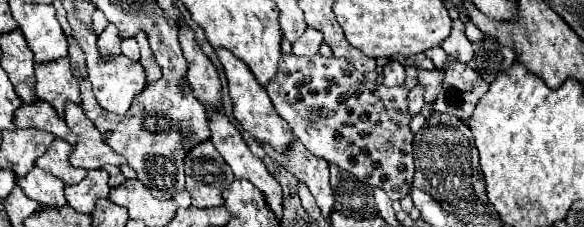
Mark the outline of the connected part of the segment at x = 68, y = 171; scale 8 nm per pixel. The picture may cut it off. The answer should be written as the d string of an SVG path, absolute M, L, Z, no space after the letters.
M55 140L49 146L49 150L35 164L39 168L43 168L45 172L51 172L57 178L61 178L67 186L73 186L73 184L79 184L87 176L87 170L71 166L71 162L69 162L71 152L73 152L73 146L69 142Z

